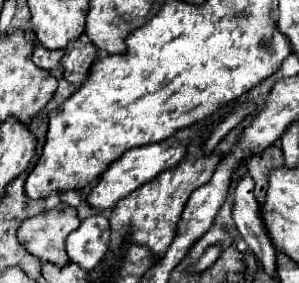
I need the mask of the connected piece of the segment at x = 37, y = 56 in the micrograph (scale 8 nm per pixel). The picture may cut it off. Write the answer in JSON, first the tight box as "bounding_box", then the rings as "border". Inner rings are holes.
{"bounding_box":[33,46,63,70],"border":[[[39,46],[39,48],[35,48],[33,62],[43,70],[55,70],[55,68],[59,68],[61,56],[63,56],[63,50],[47,50],[47,48]]]}

